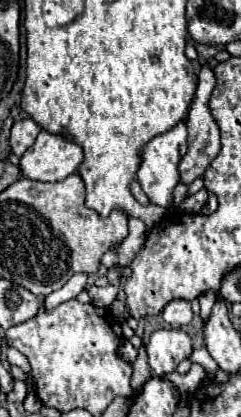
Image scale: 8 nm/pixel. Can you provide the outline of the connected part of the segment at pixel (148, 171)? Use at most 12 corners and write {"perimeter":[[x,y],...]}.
{"perimeter":[[187,127],[143,147],[137,179],[151,203],[173,207]]}

